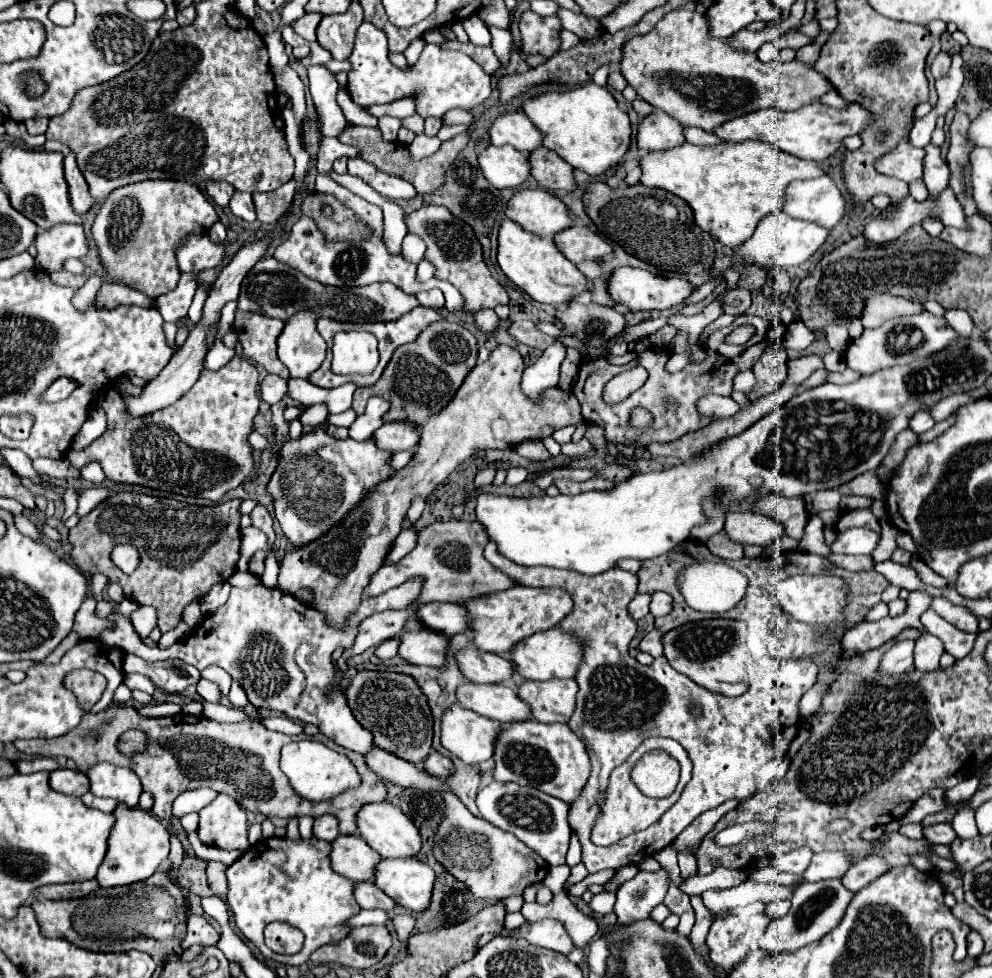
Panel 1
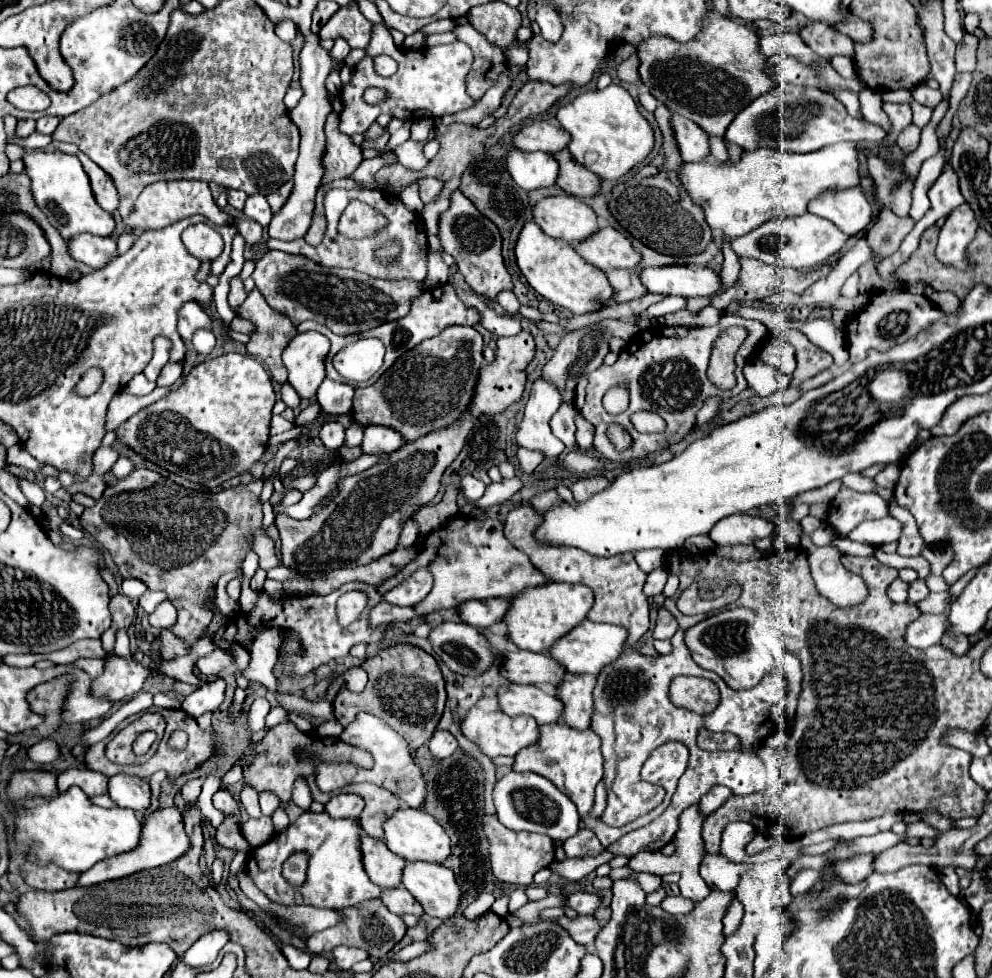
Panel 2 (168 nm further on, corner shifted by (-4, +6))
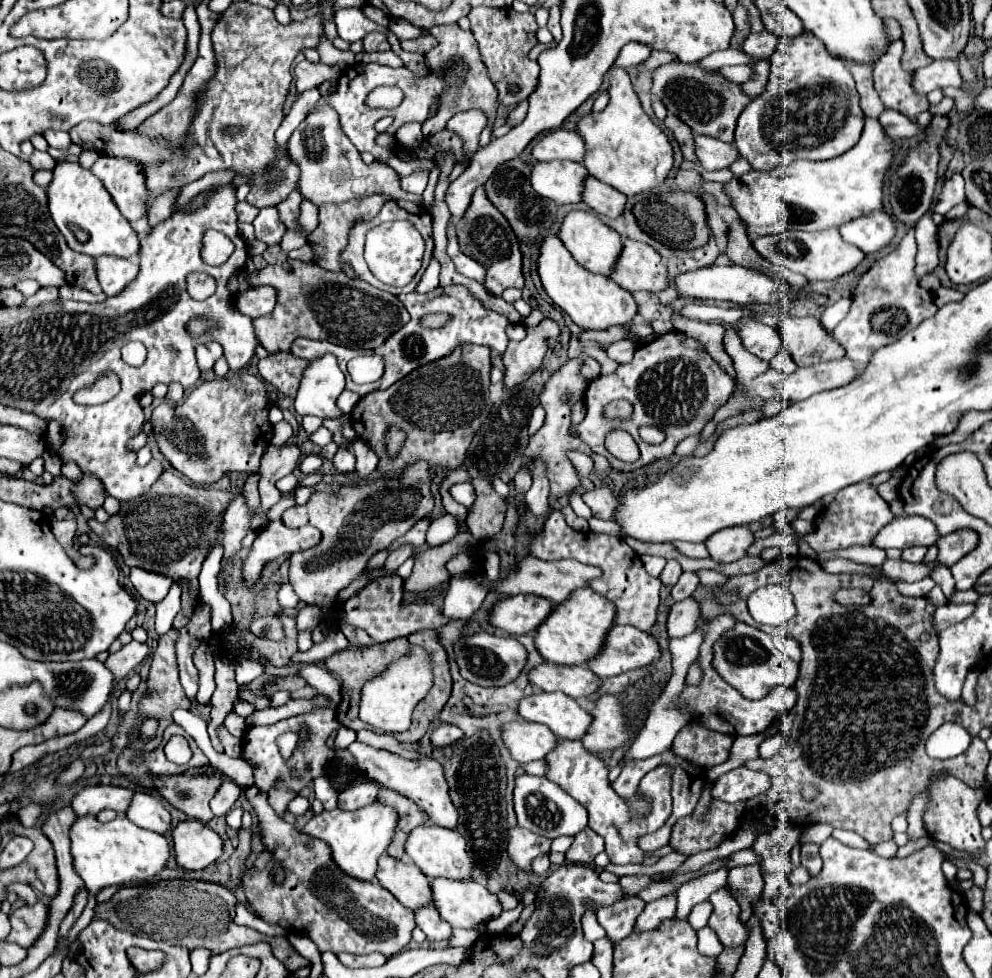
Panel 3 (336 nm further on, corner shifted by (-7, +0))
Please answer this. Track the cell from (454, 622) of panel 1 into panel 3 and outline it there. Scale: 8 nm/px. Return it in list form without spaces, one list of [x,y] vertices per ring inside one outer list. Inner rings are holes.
[[[535,594],[507,596],[491,610],[491,624],[509,634],[535,632],[543,620],[553,612],[555,604],[549,598]]]

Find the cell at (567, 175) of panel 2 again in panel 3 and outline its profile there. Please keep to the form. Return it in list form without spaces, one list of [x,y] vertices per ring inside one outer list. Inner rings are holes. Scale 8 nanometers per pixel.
[[[587,176],[587,190],[583,192],[583,202],[597,214],[603,214],[607,218],[619,218],[625,210],[627,196],[623,196],[609,184],[603,184],[593,176]]]

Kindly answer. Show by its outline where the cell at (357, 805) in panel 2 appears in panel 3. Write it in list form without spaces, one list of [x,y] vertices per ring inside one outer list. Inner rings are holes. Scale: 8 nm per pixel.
[[[373,780],[357,782],[343,792],[339,792],[339,808],[341,810],[357,810],[359,806],[367,806],[367,802],[375,802],[377,794],[381,790],[381,784]]]

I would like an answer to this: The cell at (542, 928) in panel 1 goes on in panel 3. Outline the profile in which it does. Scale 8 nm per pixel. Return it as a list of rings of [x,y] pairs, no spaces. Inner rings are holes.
[[[629,896],[619,900],[613,906],[601,908],[597,912],[597,920],[607,930],[607,936],[611,942],[621,942],[631,934],[635,920],[643,912],[643,908],[645,908],[645,902],[641,898]]]

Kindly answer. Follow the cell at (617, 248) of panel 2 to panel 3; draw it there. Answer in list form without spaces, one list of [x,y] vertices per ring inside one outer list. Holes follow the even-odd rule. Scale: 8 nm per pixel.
[[[635,240],[623,242],[623,254],[611,280],[629,292],[661,292],[669,286],[667,266],[661,262],[657,250]]]

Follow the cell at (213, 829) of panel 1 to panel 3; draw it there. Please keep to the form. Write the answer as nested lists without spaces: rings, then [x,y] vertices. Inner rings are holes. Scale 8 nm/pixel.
[[[225,780],[225,782],[221,784],[221,788],[217,790],[215,798],[211,800],[211,810],[213,810],[213,814],[215,814],[215,816],[225,816],[225,814],[235,806],[235,802],[239,800],[239,796],[241,796],[243,792],[245,792],[243,786],[239,786],[239,784],[233,782],[233,780]]]

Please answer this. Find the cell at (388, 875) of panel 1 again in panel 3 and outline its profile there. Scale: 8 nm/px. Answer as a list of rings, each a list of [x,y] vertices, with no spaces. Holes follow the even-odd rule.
[[[437,878],[437,880],[431,882],[431,890],[433,890],[433,898],[435,898],[435,906],[437,906],[439,914],[443,914],[443,918],[447,922],[451,922],[453,928],[477,930],[481,924],[497,918],[503,912],[499,898],[493,892],[489,892],[485,886],[481,886],[473,880]]]

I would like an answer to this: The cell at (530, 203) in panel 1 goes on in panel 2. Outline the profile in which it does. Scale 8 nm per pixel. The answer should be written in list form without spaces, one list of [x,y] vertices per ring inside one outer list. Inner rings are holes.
[[[558,194],[538,200],[532,208],[532,218],[544,234],[562,238],[570,246],[578,244],[588,234],[598,230],[594,210],[580,198],[570,194]]]

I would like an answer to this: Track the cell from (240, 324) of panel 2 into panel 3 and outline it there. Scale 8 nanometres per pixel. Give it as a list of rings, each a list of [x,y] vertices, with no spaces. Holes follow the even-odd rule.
[[[289,260],[289,270],[281,266],[267,266],[263,270],[257,270],[255,274],[247,274],[249,286],[275,286],[279,296],[277,296],[277,306],[271,314],[261,316],[253,320],[253,326],[259,334],[259,342],[265,350],[273,352],[289,352],[291,344],[295,338],[311,338],[311,340],[327,340],[337,346],[345,348],[355,348],[355,350],[375,350],[381,346],[391,334],[395,334],[399,328],[403,328],[409,322],[409,314],[405,306],[397,300],[397,296],[389,292],[381,292],[373,288],[371,284],[363,280],[353,280],[345,276],[343,272],[327,272],[315,262],[301,262],[301,260]]]

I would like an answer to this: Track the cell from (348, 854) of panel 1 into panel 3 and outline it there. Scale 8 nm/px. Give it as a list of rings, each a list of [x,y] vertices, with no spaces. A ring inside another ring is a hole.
[[[383,854],[379,858],[377,880],[411,910],[433,904],[429,878],[409,860],[395,860],[389,854]]]

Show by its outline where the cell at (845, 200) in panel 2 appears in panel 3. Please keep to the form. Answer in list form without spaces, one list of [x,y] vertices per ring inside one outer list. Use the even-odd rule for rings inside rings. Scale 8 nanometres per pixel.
[[[879,212],[879,214],[869,214],[867,218],[849,222],[849,226],[841,226],[839,232],[843,240],[857,246],[865,254],[879,254],[895,238],[897,226],[887,212]]]

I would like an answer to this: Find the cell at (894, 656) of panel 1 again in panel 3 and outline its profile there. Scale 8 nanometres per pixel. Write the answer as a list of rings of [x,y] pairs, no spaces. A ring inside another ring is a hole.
[[[943,604],[943,606],[939,606],[935,616],[933,616],[937,632],[945,630],[951,624],[957,624],[957,622],[969,618],[973,614],[973,610],[975,610],[975,604]]]

